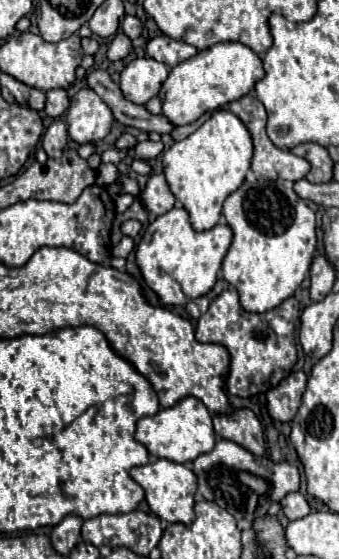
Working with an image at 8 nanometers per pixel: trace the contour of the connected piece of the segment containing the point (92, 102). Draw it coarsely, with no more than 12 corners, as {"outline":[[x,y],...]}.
{"outline":[[81,88],[67,110],[67,132],[77,144],[109,134],[109,106]]}

